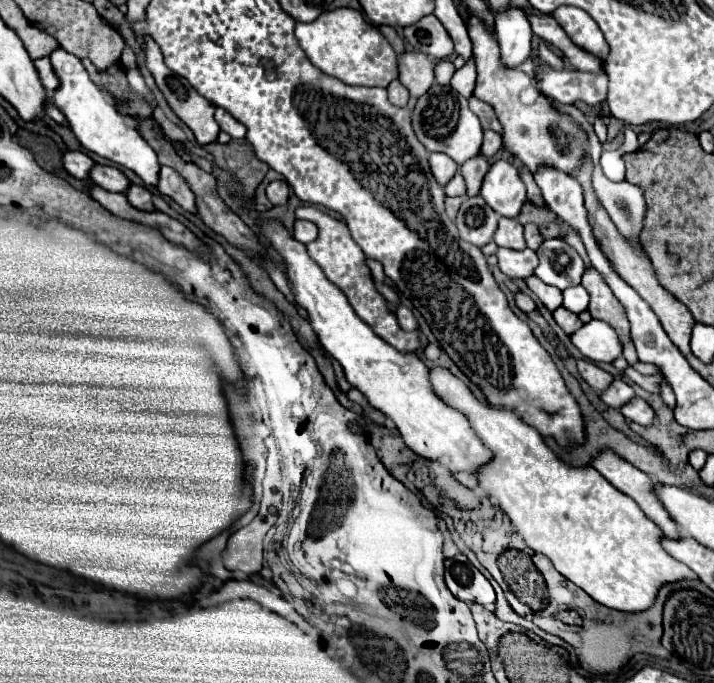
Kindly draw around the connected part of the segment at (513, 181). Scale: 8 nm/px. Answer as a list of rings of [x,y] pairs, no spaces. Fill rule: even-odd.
[[[498,159],[490,165],[490,171],[482,181],[480,195],[498,215],[516,217],[526,201],[526,185],[518,175],[516,165]]]

